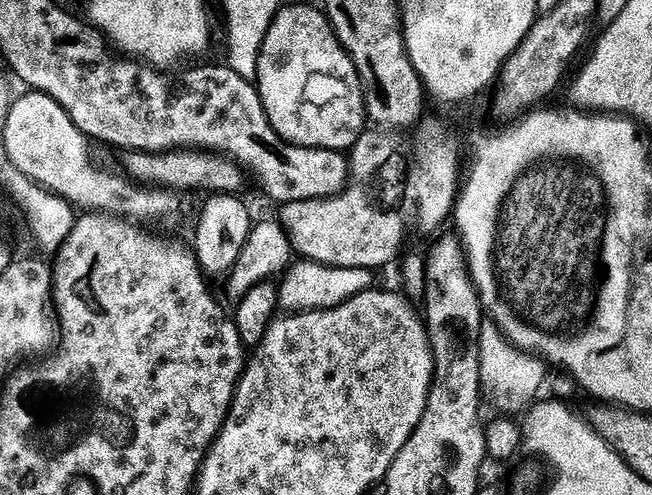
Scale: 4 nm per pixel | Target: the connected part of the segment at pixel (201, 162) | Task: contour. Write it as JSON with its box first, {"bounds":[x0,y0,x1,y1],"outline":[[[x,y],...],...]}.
{"bounds":[127,149,246,194],"outline":[[[176,149],[173,152],[133,152],[127,155],[127,175],[146,186],[161,186],[170,190],[206,190],[208,194],[241,193],[246,174],[231,157],[206,153],[197,149]]]}

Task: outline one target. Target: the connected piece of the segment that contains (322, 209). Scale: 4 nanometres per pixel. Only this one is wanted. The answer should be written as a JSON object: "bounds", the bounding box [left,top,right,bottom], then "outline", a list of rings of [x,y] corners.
{"bounds":[279,135,406,271],"outline":[[[361,135],[351,153],[350,179],[343,192],[321,200],[290,202],[279,209],[279,219],[288,231],[297,255],[332,268],[368,271],[399,259],[406,236],[404,212],[400,208],[383,208],[376,201],[376,180],[372,176],[378,175],[388,163],[398,163],[404,152],[392,137],[395,135],[368,135]]]}

